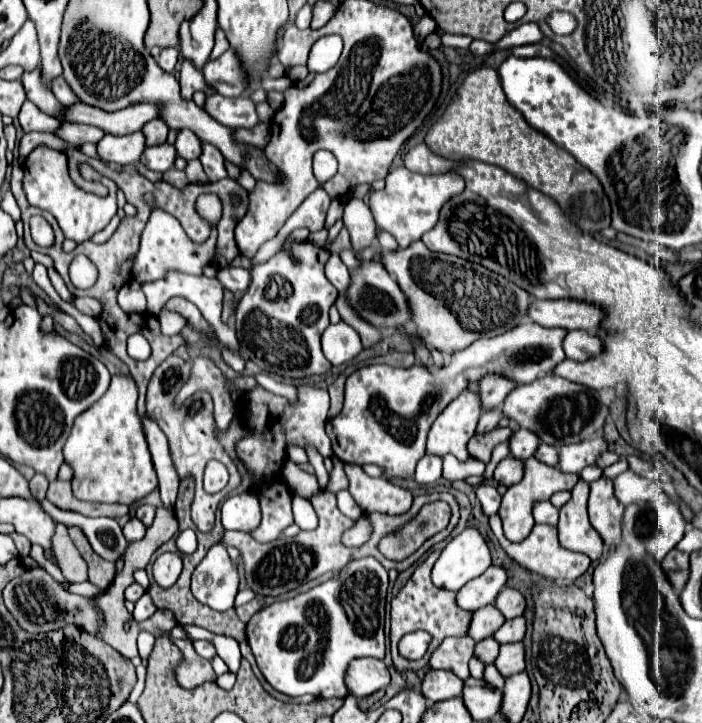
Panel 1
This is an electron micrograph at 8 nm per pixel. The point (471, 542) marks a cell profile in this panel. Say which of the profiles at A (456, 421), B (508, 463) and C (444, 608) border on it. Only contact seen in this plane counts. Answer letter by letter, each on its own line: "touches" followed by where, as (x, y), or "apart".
A: apart
B: apart
C: touches (432, 580)

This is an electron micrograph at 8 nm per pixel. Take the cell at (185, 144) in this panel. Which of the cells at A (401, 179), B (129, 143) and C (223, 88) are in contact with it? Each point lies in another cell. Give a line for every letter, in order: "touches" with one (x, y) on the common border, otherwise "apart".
A: apart
B: apart
C: apart

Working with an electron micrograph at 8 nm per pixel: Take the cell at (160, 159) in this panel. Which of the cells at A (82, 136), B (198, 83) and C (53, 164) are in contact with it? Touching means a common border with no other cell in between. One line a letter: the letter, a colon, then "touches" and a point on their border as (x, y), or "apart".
A: apart
B: apart
C: apart

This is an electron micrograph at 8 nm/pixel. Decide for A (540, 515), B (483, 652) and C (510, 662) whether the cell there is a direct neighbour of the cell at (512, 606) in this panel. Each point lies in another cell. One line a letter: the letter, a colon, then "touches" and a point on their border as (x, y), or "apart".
A: apart
B: apart
C: apart

